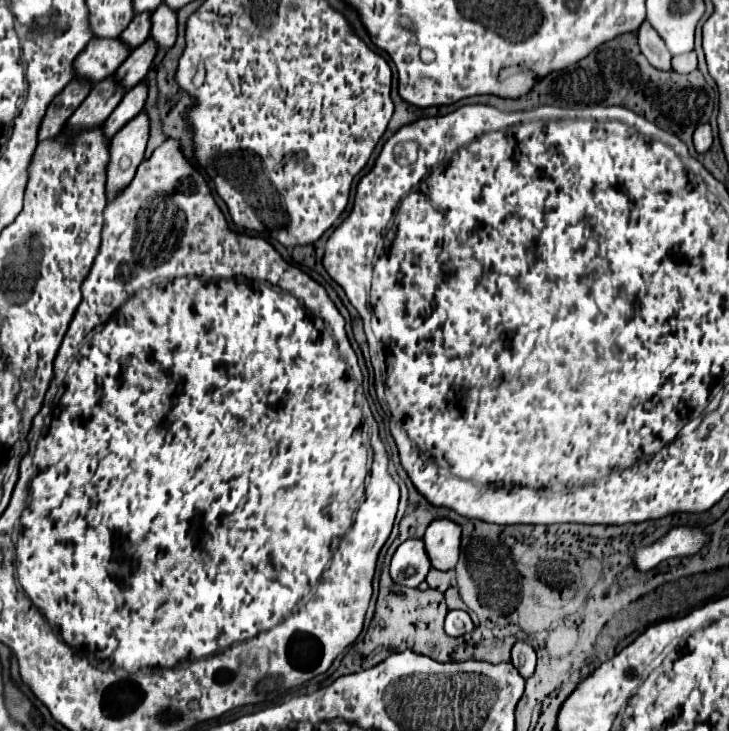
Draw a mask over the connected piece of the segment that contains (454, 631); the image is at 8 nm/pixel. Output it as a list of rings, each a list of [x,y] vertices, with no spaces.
[[[458,609],[448,611],[448,615],[446,615],[446,633],[448,635],[460,637],[460,635],[470,633],[472,629],[474,629],[474,625],[472,625],[472,619],[466,611],[458,611]]]

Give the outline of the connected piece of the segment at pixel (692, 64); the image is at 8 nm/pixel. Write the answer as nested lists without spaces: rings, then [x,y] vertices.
[[[690,51],[690,53],[684,53],[684,55],[676,55],[672,59],[672,67],[674,67],[676,73],[690,73],[690,71],[694,71],[698,67],[696,53]]]

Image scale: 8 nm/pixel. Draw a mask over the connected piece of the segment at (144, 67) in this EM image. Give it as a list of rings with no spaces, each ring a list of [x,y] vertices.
[[[148,39],[146,43],[142,43],[140,47],[136,47],[130,57],[122,63],[122,67],[116,71],[116,79],[120,83],[124,83],[126,89],[132,89],[136,81],[142,81],[156,57],[156,51],[158,51],[158,45],[156,41]]]

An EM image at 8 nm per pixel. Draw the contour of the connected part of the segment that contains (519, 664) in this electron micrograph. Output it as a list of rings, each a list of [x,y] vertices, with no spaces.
[[[516,641],[512,647],[512,665],[520,671],[520,675],[524,675],[524,679],[528,679],[536,667],[534,647],[530,643]]]

